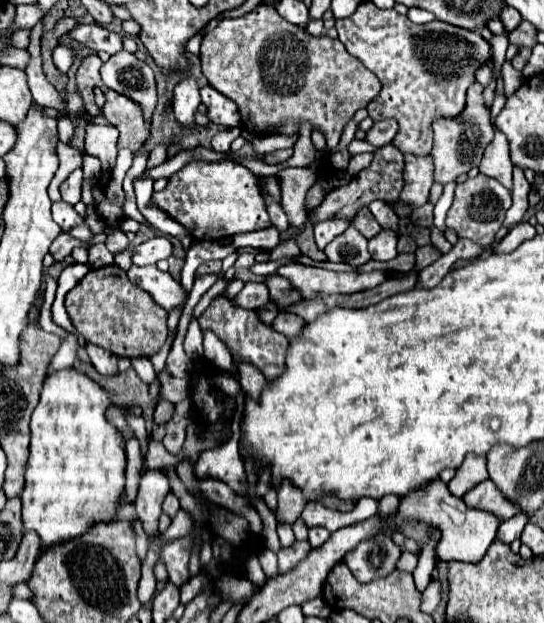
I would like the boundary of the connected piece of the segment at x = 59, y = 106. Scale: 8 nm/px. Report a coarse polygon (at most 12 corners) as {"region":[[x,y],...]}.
{"region":[[31,34],[29,89],[41,106],[65,114],[65,98],[41,70],[37,34]]}

